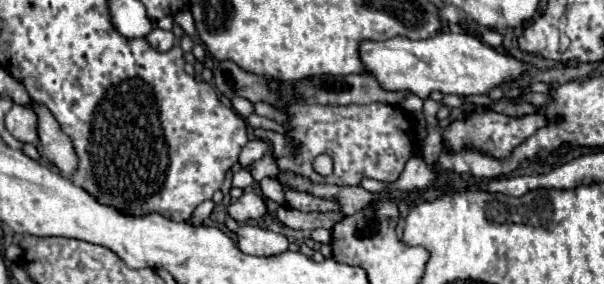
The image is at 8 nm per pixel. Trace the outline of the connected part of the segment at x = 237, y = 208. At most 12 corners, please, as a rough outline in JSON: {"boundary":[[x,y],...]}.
{"boundary":[[246,192],[226,212],[236,222],[260,220],[268,212],[264,196]]}

